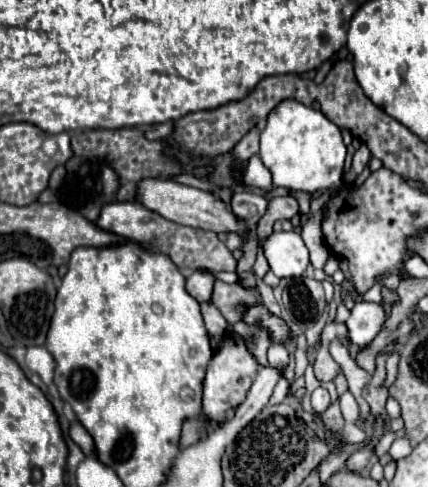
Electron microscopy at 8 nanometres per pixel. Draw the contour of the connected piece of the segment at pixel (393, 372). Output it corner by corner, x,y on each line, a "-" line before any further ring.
390,353
388,359
386,361
386,379
385,379
385,387
389,388
392,383
396,380
398,373
398,361
400,357
396,355
396,353

